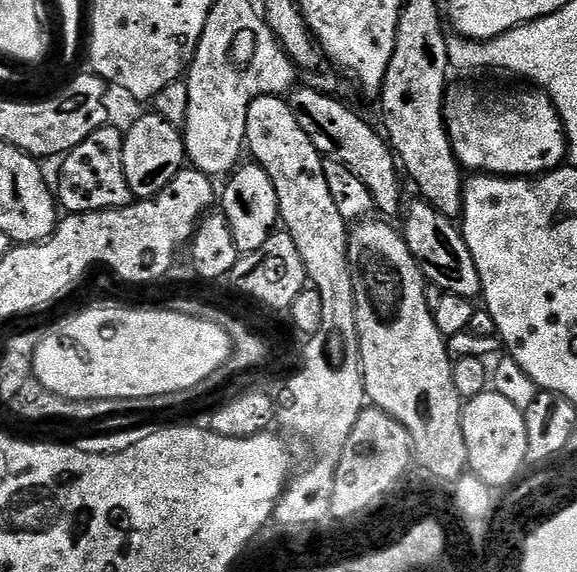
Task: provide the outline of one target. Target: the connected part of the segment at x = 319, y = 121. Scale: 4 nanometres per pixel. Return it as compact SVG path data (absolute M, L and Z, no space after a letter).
M297 87L291 93L290 103L298 126L306 130L306 138L314 142L320 155L334 162L342 162L342 166L362 178L362 186L366 186L366 190L370 190L372 195L375 211L384 215L381 217L399 217L405 203L404 188L400 185L402 172L387 139L381 133L379 136L358 113L351 112L342 101L335 100L316 88Z

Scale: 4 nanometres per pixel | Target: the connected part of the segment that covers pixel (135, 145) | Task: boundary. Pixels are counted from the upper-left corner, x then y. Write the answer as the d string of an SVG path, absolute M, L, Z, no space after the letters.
M140 116L124 132L122 166L126 166L126 182L137 201L154 200L170 186L170 182L185 167L184 138L179 127L176 128L164 116Z

